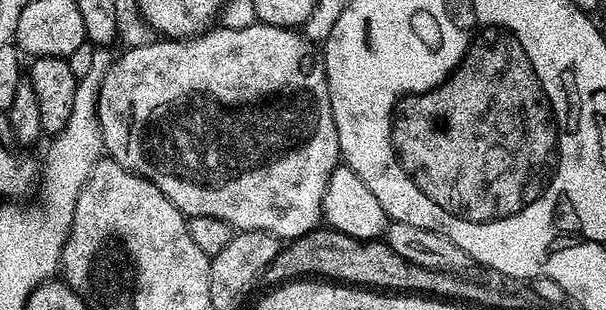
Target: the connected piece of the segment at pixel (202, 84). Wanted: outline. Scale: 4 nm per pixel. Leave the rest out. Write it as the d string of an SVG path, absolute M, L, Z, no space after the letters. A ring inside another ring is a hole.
M256 22L244 28L215 26L202 36L185 40L155 38L149 44L127 48L120 60L119 57L112 59L105 82L101 82L99 87L97 114L106 155L129 171L151 180L153 186L157 186L157 190L161 190L161 194L165 194L165 198L169 198L169 202L173 202L173 206L177 206L186 217L209 214L209 218L221 218L236 230L268 232L283 242L293 241L306 232L314 232L323 220L325 190L333 170L340 167L341 157L337 126L329 102L327 71L323 68L317 48L310 43L314 44L302 31Z

